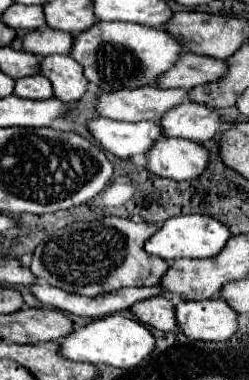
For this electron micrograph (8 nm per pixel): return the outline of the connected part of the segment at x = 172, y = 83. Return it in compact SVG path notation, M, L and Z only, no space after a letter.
M187 52L185 56L181 56L177 60L177 64L171 70L167 70L159 78L157 86L191 90L195 86L217 82L225 72L227 72L225 60L215 60L209 56L199 56L199 54Z

